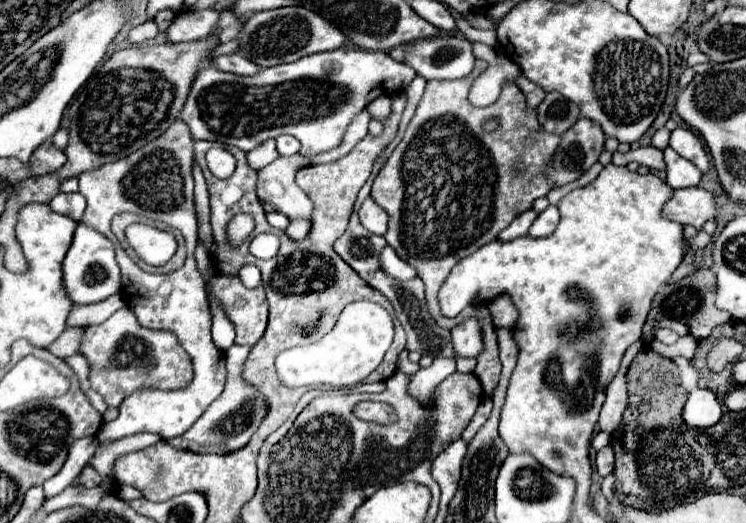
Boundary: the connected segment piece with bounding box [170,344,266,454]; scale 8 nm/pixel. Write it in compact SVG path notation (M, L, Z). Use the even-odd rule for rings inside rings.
M234 344L228 352L225 352L224 360L228 378L226 378L222 394L210 404L198 418L198 422L194 422L194 426L186 434L182 434L182 438L170 440L170 444L174 448L190 450L196 454L230 454L248 444L250 436L256 432L262 418L266 416L266 402L264 402L262 394L254 386L242 382L242 376L240 376L242 364L244 364L248 352L250 352L248 346L238 346L238 344ZM231 415L232 420L228 420Z

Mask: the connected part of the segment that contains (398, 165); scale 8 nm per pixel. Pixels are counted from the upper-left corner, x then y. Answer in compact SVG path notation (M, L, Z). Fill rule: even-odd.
M476 60L474 70L466 78L426 82L424 96L402 142L372 184L372 198L390 214L388 232L384 234L388 246L392 246L402 260L412 263L424 280L428 312L436 324L450 330L464 316L478 316L484 322L484 352L478 356L474 374L484 386L486 396L490 396L502 368L492 314L486 306L478 306L456 318L444 318L438 310L436 294L444 278L456 266L456 252L460 262L484 244L496 240L518 212L530 210L536 198L548 194L552 184L544 170L560 136L542 130L536 112L526 110L524 94L514 82L502 86L502 94L494 104L486 108L472 106L468 102L470 84L486 68L488 64L484 60ZM490 118L498 120L498 128L486 132L482 126Z

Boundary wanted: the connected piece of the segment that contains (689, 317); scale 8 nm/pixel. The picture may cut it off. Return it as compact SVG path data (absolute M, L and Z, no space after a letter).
M700 268L694 274L678 280L678 282L666 282L652 302L652 310L648 314L646 328L650 328L660 318L676 318L688 326L690 334L696 340L706 338L706 336L710 336L714 326L720 326L730 320L730 314L726 314L724 310L718 310L714 306L714 294L716 294L716 278L714 278L714 272L708 268Z

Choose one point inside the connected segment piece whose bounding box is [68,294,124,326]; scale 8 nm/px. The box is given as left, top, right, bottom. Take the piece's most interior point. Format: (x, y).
(84, 314)

